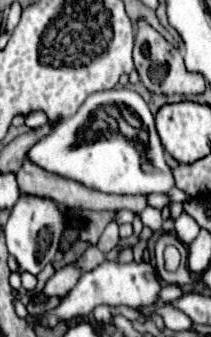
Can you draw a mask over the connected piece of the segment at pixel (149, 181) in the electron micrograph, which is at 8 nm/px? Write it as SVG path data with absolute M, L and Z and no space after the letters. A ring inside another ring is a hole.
M113 88L113 90L91 94L83 102L83 106L77 110L77 114L55 122L53 130L29 148L27 158L35 166L39 166L47 172L75 180L87 188L93 188L93 190L99 190L105 194L151 194L151 192L169 192L175 186L171 168L165 164L163 154L165 154L165 150L163 150L163 144L157 134L155 116L145 100L133 90ZM117 100L121 100L121 104L131 108L139 116L143 128L149 132L149 142L145 148L139 148L139 144L135 140L127 140L123 134L109 136L109 138L101 136L93 142L79 140L79 130L85 126L91 112L103 104L111 104L111 106L119 104ZM143 162L149 162L149 168L143 168Z

